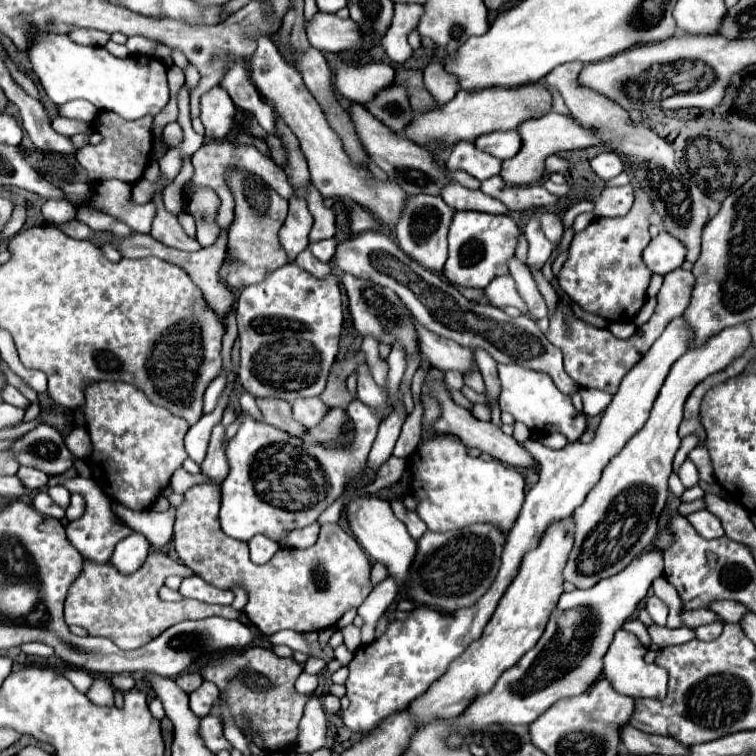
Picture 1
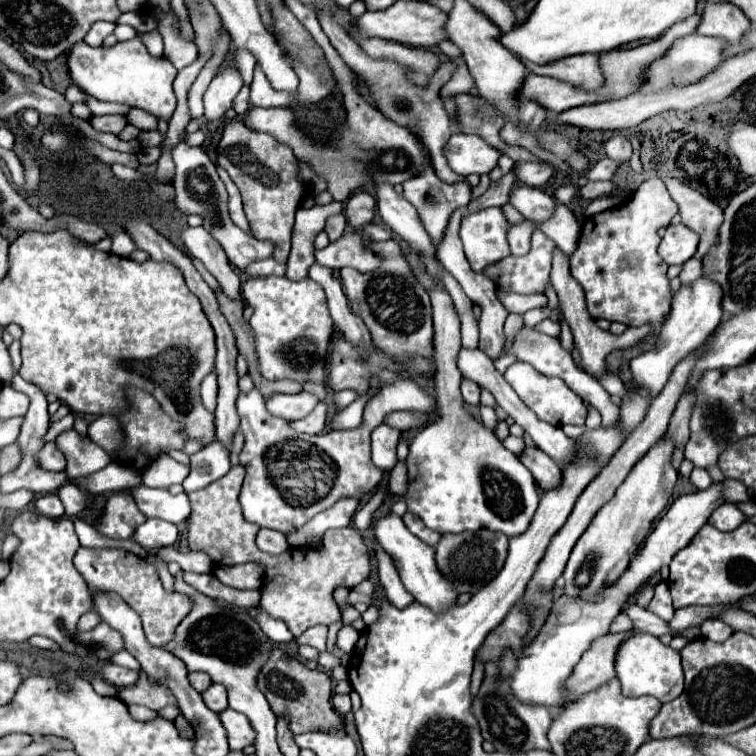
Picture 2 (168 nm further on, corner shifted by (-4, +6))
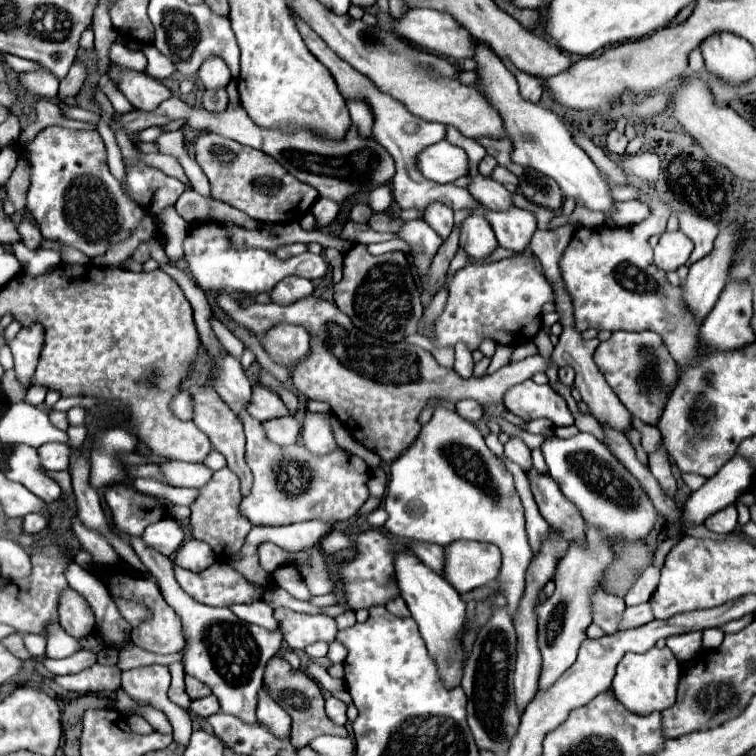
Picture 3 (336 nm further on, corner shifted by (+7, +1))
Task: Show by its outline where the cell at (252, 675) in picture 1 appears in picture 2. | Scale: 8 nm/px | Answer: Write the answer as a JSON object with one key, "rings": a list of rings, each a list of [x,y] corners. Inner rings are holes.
{"rings":[[[273,649],[267,665],[261,669],[259,689],[267,697],[273,713],[285,715],[291,721],[291,731],[295,735],[309,731],[345,731],[343,717],[339,717],[331,705],[331,693],[333,693],[331,677],[325,671],[307,669],[305,665],[301,665],[301,661],[285,655],[281,649]],[[301,671],[303,679],[295,679],[301,677]]]}

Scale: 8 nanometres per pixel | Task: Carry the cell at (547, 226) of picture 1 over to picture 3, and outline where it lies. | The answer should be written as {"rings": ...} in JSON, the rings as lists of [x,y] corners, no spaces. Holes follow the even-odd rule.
{"rings":[[[476,176],[468,186],[468,192],[488,210],[508,210],[514,206],[512,192],[508,192],[500,182],[492,178]]]}

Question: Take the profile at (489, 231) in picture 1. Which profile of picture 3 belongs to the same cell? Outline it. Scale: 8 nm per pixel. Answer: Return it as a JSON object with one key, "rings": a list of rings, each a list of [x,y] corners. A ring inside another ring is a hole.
{"rings":[[[480,212],[470,214],[462,222],[460,248],[466,252],[468,260],[472,260],[472,262],[486,260],[498,248],[496,236],[494,236],[488,220]]]}

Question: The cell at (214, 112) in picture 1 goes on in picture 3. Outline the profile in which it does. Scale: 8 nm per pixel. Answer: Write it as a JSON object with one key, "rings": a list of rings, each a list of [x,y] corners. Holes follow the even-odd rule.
{"rings":[[[208,58],[200,70],[198,70],[198,78],[202,80],[206,90],[220,90],[226,88],[230,78],[230,70],[226,66],[226,62],[222,58]]]}

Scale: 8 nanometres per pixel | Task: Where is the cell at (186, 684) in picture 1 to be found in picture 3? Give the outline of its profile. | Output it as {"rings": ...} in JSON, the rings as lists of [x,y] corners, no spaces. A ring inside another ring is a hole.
{"rings":[[[186,676],[186,692],[188,692],[188,696],[190,696],[192,700],[210,694],[208,686],[204,686],[200,680],[196,680],[196,678],[192,678],[192,676]]]}

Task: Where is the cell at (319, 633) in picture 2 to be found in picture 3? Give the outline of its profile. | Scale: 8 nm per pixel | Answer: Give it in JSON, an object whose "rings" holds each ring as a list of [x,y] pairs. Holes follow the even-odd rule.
{"rings":[[[314,642],[308,648],[304,648],[304,652],[308,658],[322,658],[328,652],[328,644],[326,642]]]}

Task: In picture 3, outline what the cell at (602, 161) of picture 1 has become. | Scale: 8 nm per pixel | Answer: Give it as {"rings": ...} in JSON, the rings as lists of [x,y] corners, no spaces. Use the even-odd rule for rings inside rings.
{"rings":[[[612,130],[608,136],[606,136],[606,150],[610,154],[618,154],[622,156],[624,150],[626,150],[626,144],[628,144],[628,138],[624,134],[620,134],[618,130]]]}

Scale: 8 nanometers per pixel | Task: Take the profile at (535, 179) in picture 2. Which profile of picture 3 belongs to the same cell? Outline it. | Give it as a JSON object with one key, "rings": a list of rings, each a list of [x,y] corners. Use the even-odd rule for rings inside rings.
{"rings":[[[496,166],[496,170],[494,170],[494,174],[492,174],[492,178],[494,178],[496,182],[502,182],[502,184],[506,184],[506,182],[510,182],[510,184],[514,184],[514,186],[518,186],[518,178],[516,178],[514,174],[510,174],[510,170],[506,170],[504,166]]]}

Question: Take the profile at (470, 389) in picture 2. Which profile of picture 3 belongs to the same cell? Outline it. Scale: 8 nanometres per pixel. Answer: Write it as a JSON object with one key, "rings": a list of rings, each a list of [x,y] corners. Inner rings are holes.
{"rings":[[[458,400],[456,402],[456,412],[462,416],[462,418],[466,418],[466,420],[470,420],[470,422],[476,422],[476,420],[480,420],[482,418],[482,406],[476,402],[476,400]]]}

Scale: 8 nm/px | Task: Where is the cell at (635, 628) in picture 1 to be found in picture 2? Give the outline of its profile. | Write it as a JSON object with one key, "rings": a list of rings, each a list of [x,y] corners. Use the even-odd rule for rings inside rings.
{"rings":[[[619,613],[619,615],[615,617],[615,621],[611,623],[611,627],[609,627],[609,633],[621,633],[621,631],[627,631],[627,629],[631,629],[631,627],[633,627],[633,623],[627,621],[625,613]]]}

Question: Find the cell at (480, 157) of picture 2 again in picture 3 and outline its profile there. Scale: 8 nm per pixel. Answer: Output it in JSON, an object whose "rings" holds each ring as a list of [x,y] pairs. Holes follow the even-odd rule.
{"rings":[[[442,140],[438,144],[428,146],[418,156],[418,168],[424,178],[434,182],[454,182],[454,180],[436,180],[436,178],[460,178],[468,176],[468,156],[462,148],[452,146],[450,142]]]}

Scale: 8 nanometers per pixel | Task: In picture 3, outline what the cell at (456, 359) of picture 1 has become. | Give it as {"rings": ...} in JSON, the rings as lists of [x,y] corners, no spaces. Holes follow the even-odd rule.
{"rings":[[[580,432],[568,440],[548,436],[540,450],[546,460],[548,474],[556,480],[566,498],[576,504],[586,524],[600,526],[604,534],[612,534],[612,538],[624,540],[640,540],[652,530],[656,522],[656,508],[652,506],[652,502],[648,502],[648,496],[644,494],[636,478],[632,478],[632,474],[628,474],[628,470],[624,470],[624,466],[616,462],[616,458],[598,438],[586,432]]]}

